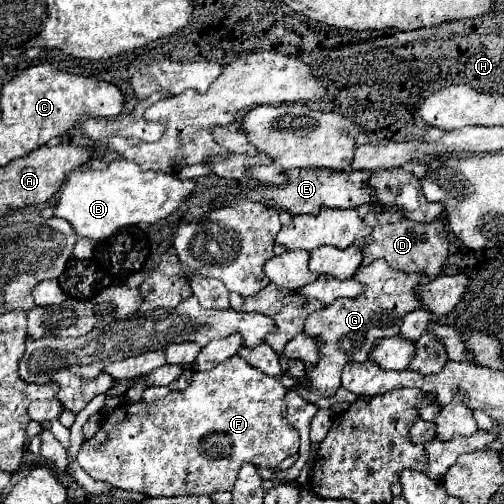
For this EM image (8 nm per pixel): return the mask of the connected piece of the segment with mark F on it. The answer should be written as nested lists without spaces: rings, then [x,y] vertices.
[[[234,355],[210,371],[194,371],[190,385],[184,391],[170,391],[160,401],[136,401],[116,407],[102,419],[100,429],[82,443],[78,451],[78,465],[94,481],[106,481],[126,491],[140,491],[148,497],[232,491],[242,463],[276,469],[286,457],[298,453],[296,429],[290,427],[284,417],[284,395],[286,387],[280,385],[278,379],[264,375]]]

